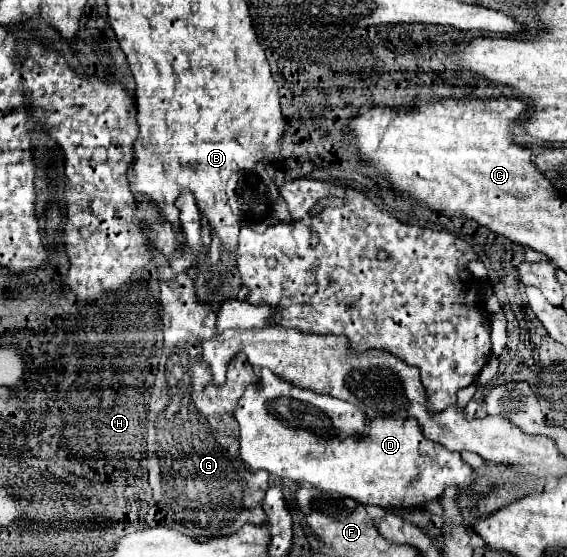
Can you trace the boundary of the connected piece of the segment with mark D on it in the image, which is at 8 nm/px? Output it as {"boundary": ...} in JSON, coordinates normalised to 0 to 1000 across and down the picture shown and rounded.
{"boundary":[[[471,661],[457,664],[457,679],[460,689],[436,693],[418,722],[418,732],[411,736],[411,747],[422,761],[422,819],[443,844],[471,844],[474,851],[499,862],[517,862],[527,873],[594,883],[601,890],[623,894],[633,905],[661,905],[679,916],[753,912],[760,901],[778,901],[785,876],[792,873],[806,876],[802,898],[827,894],[845,905],[877,876],[873,865],[859,862],[855,855],[841,855],[806,811],[753,790],[732,750],[651,754],[630,729],[577,707],[559,707],[552,700],[506,689]]]}

